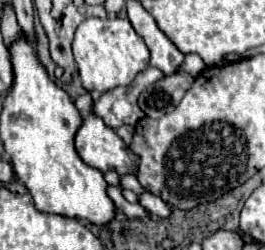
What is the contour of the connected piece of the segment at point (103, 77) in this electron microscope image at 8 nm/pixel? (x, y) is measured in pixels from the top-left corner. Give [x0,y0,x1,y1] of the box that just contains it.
[73,17,149,93]

